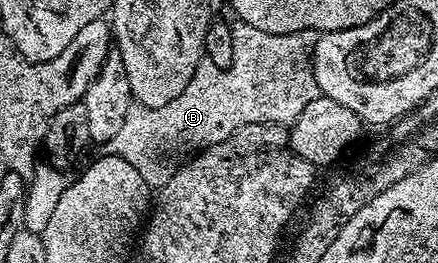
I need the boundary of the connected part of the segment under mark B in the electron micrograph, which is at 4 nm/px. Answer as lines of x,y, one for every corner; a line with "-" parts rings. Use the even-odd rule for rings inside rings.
264,32
247,34
251,36
238,37
235,49
233,50
233,62
228,68
219,68
216,64
204,62
193,74
189,86
173,98
165,106
156,108
145,108
132,106
125,118
121,131
117,138
113,138
109,145
114,155
125,158
129,166
134,166
137,174
145,178
147,187
158,190
163,187
169,178
179,169
179,165
196,152
229,138
241,126
246,124
282,124
290,126
296,118
313,102
319,95
319,87
315,81
315,71
311,69
311,52
309,44
306,44
302,35
294,36
270,36

